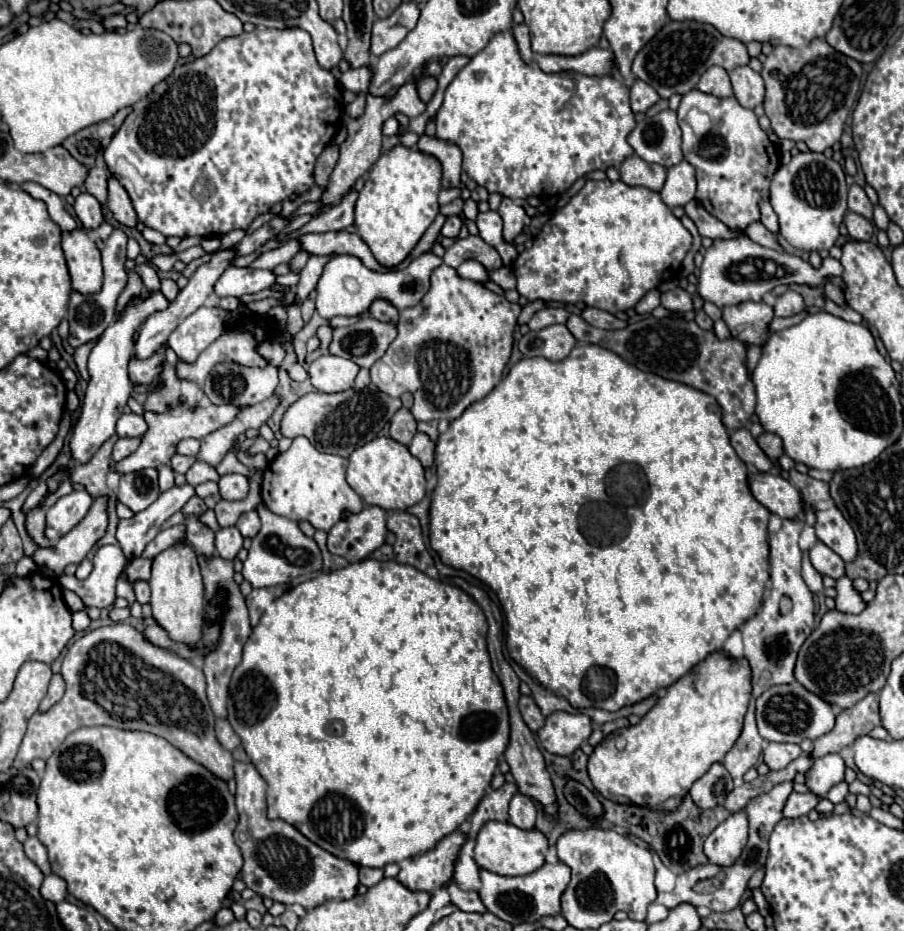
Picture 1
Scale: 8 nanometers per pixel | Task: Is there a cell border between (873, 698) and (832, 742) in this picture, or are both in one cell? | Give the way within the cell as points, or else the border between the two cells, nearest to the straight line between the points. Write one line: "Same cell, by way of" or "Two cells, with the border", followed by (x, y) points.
Same cell, by way of (868, 701), (857, 730)

